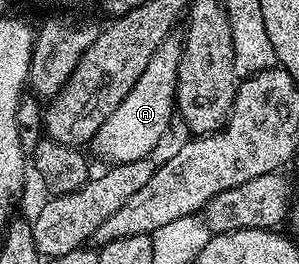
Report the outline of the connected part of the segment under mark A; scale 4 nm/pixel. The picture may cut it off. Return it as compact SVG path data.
M168 37L159 46L157 53L149 57L149 65L145 65L145 73L137 77L133 89L109 117L105 117L105 125L97 129L97 133L91 139L90 150L95 150L99 159L104 159L104 164L114 165L128 163L138 159L146 159L152 153L151 150L163 139L163 134L171 127L171 118L177 115L175 105L175 78L179 72L179 62L183 44L178 38Z

